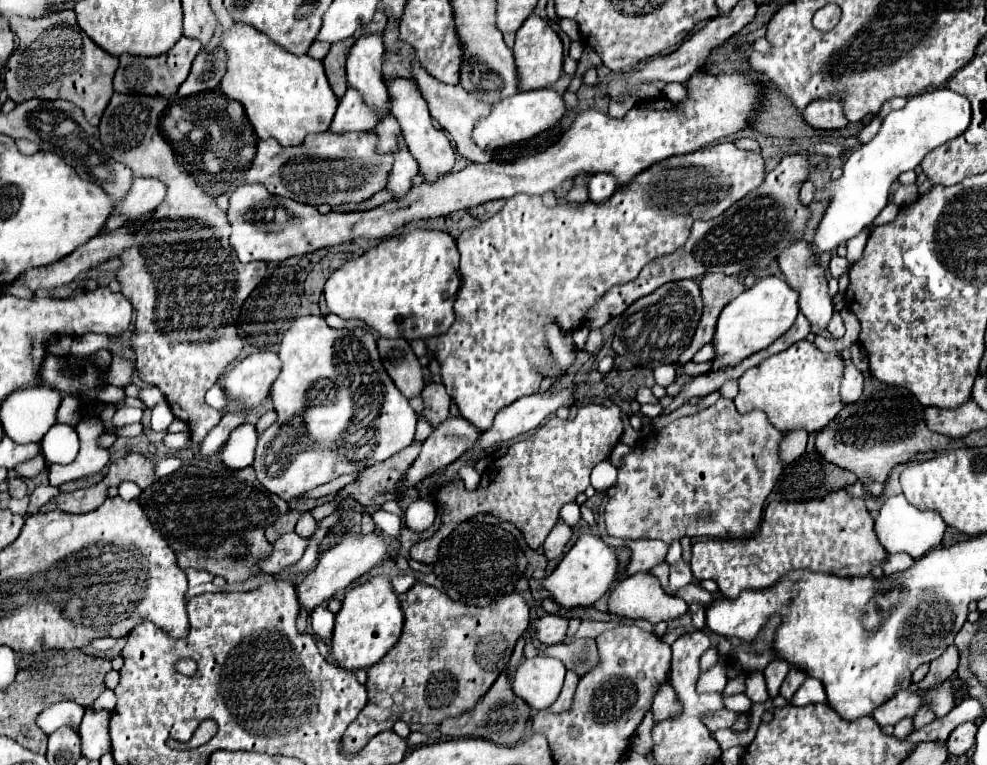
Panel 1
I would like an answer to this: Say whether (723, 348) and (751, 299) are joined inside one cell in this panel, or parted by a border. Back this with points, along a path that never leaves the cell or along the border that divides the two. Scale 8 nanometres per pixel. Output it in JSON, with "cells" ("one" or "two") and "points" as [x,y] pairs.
{"cells":"one","points":[[729,334]]}

